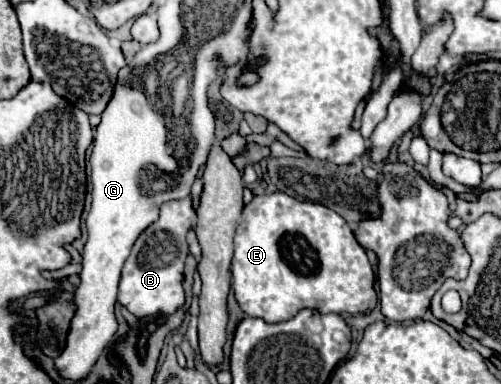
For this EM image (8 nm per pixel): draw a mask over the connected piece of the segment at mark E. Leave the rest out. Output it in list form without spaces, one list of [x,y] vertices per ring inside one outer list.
[[[286,193],[256,195],[244,207],[234,237],[232,291],[248,317],[258,317],[266,323],[288,321],[302,309],[314,309],[318,313],[366,313],[378,303],[374,269],[350,225],[336,211],[318,203],[298,201]]]

